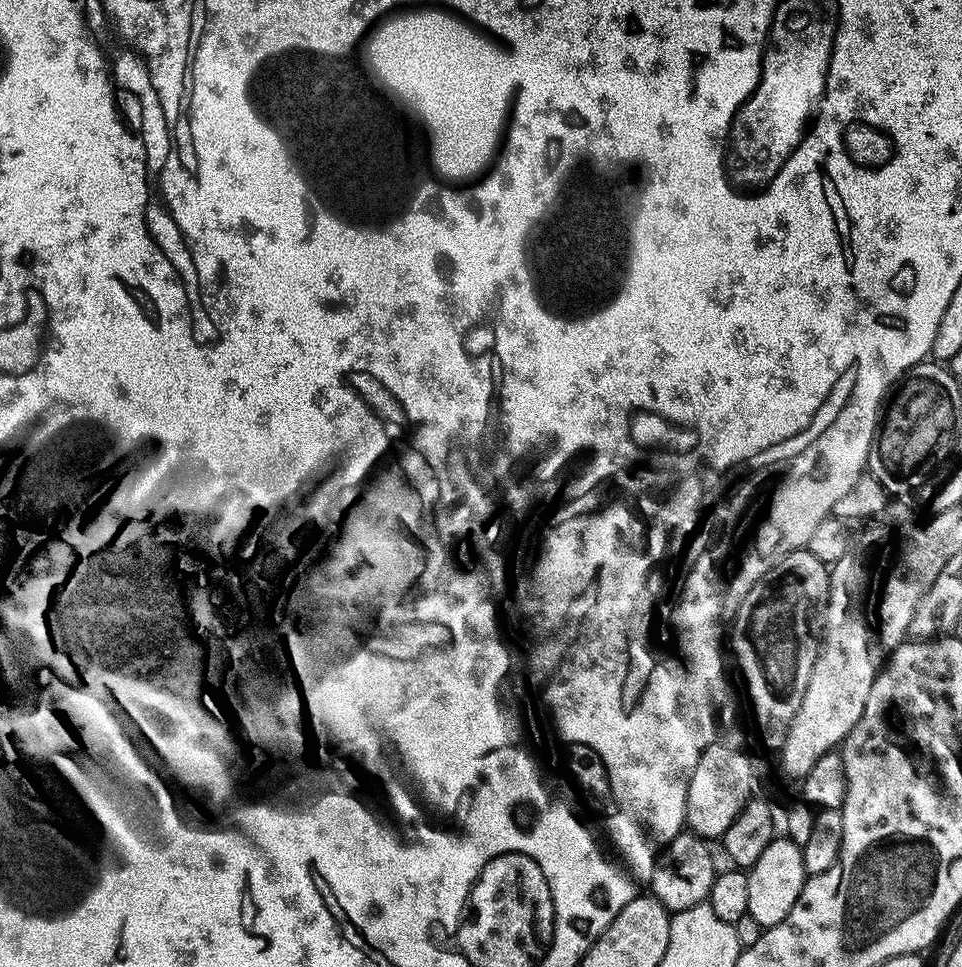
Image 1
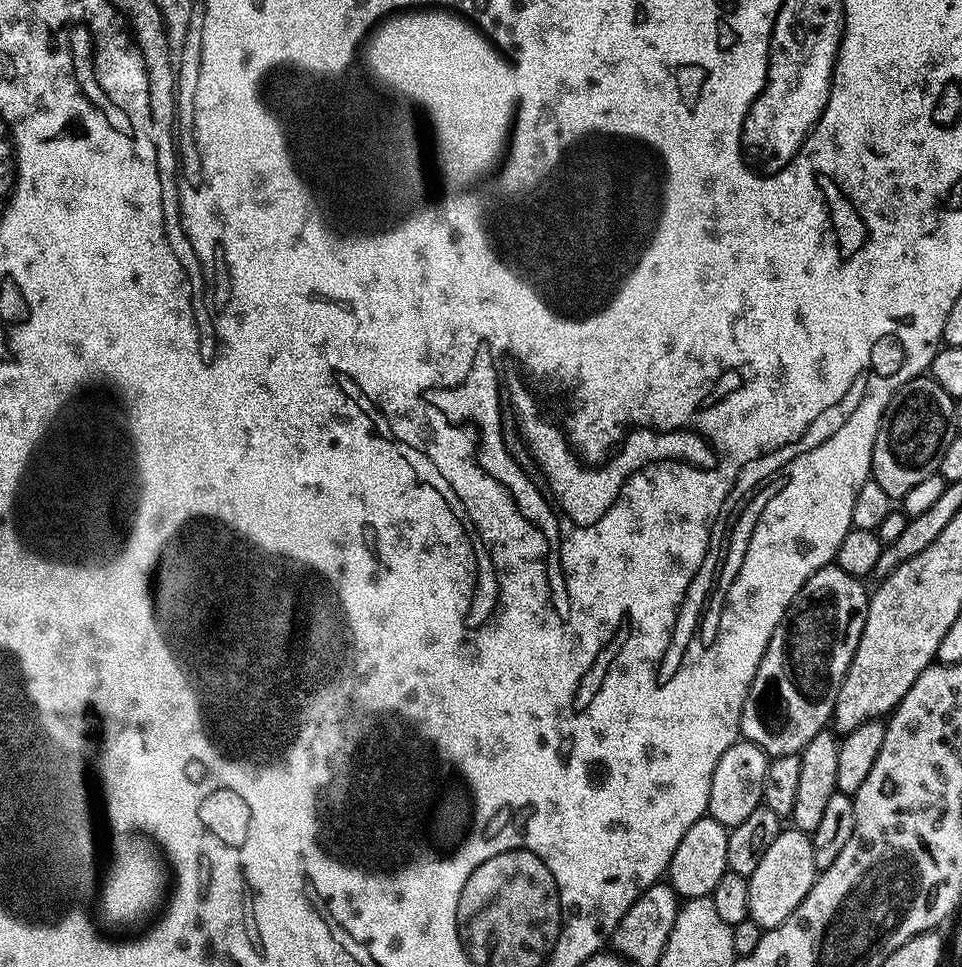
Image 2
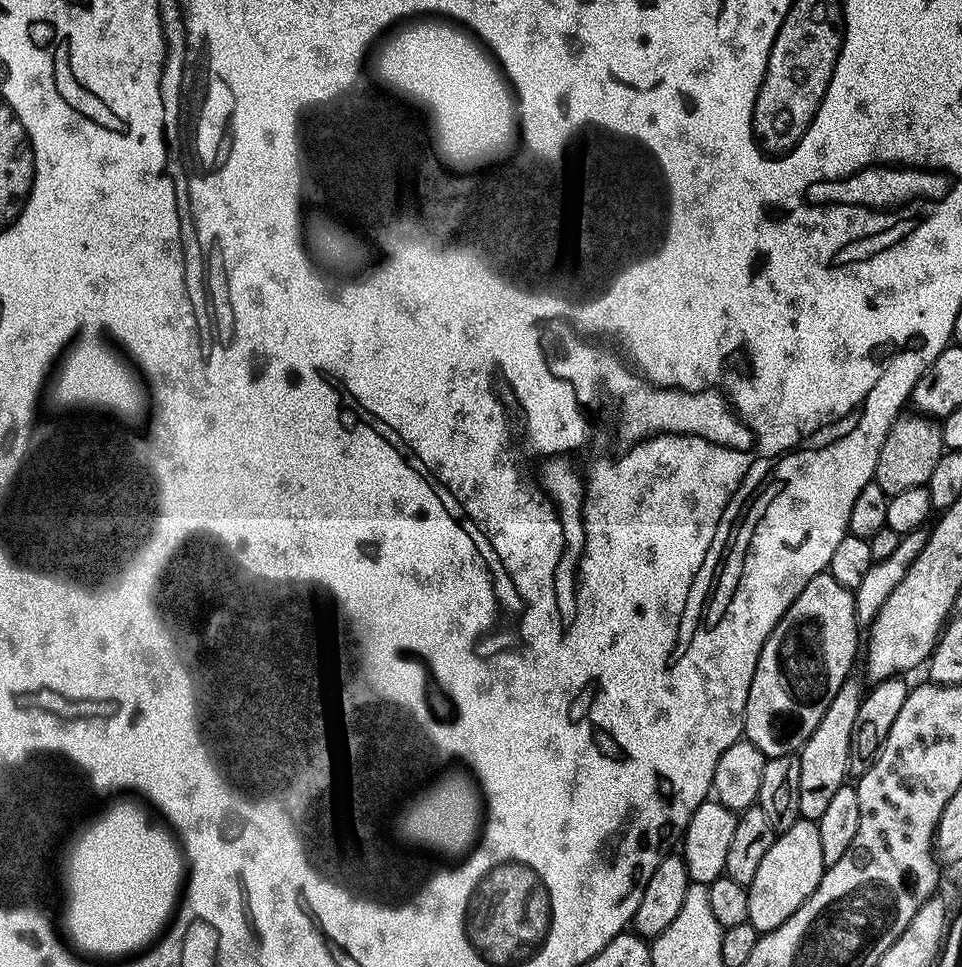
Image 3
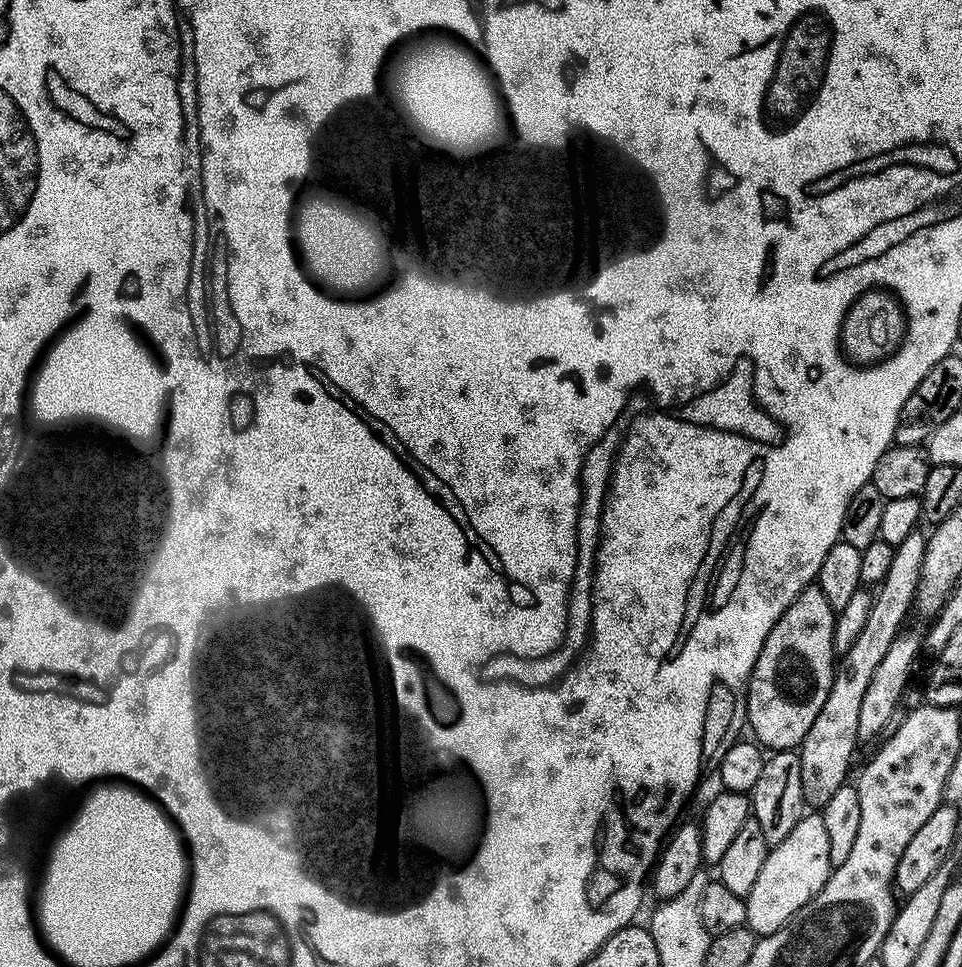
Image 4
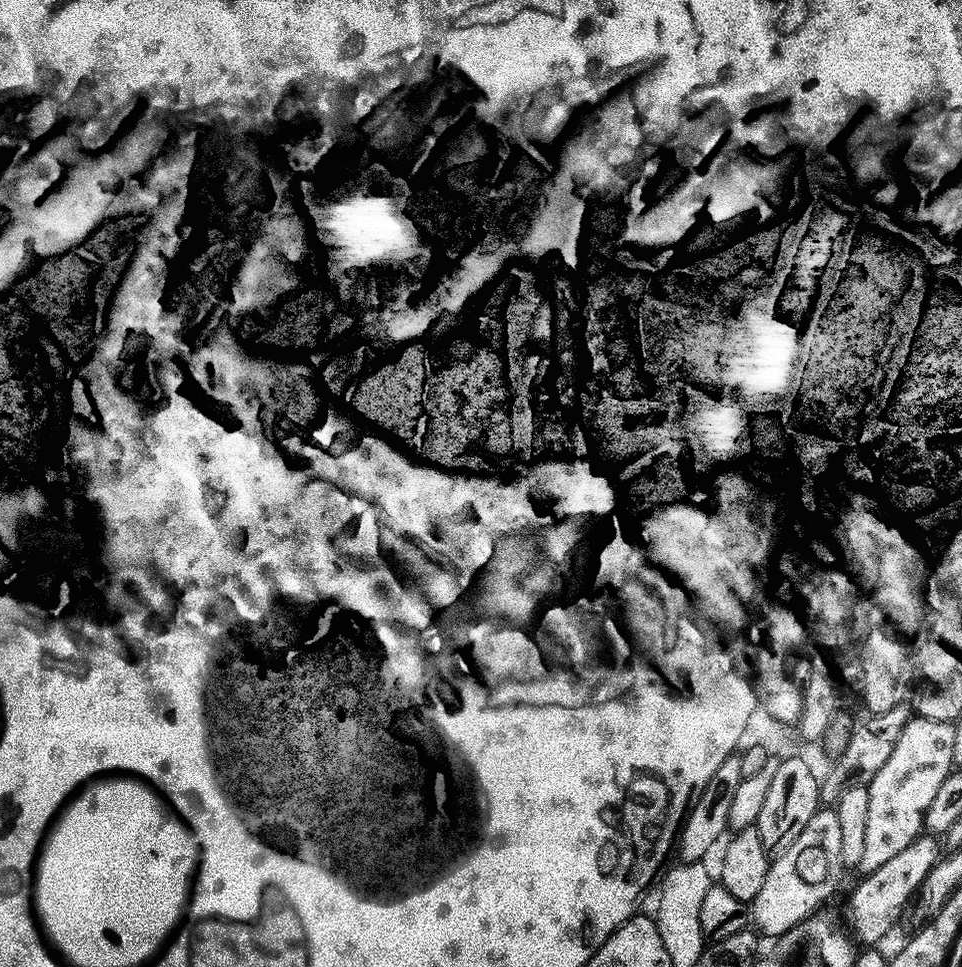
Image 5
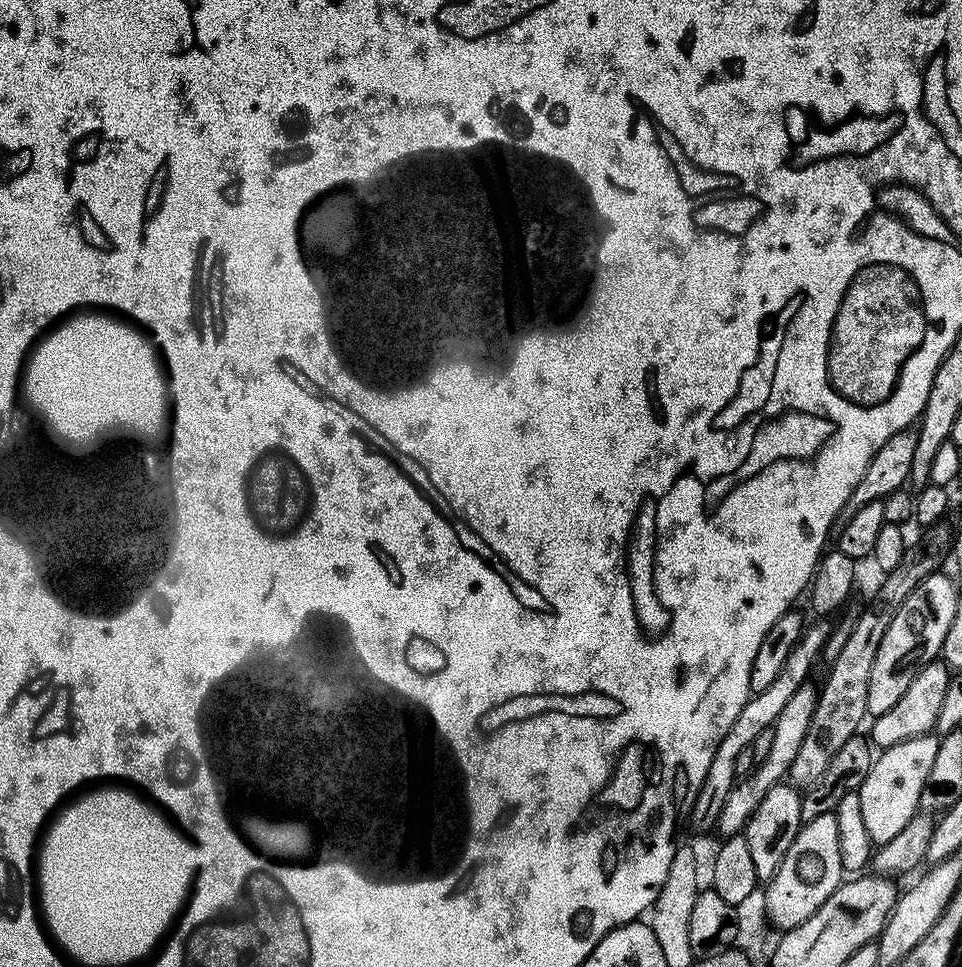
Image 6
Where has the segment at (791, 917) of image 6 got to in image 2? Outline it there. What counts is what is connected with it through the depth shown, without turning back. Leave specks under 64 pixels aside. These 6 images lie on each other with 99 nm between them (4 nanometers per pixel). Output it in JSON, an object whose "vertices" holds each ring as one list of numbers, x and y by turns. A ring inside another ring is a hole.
{"vertices":[[793,826,782,830,778,838,774,838,770,850,762,854,762,862,758,862,758,870,754,870,754,874,748,877,750,919,763,930,778,926,803,902,808,891,812,889,817,875,809,833,799,832]]}

